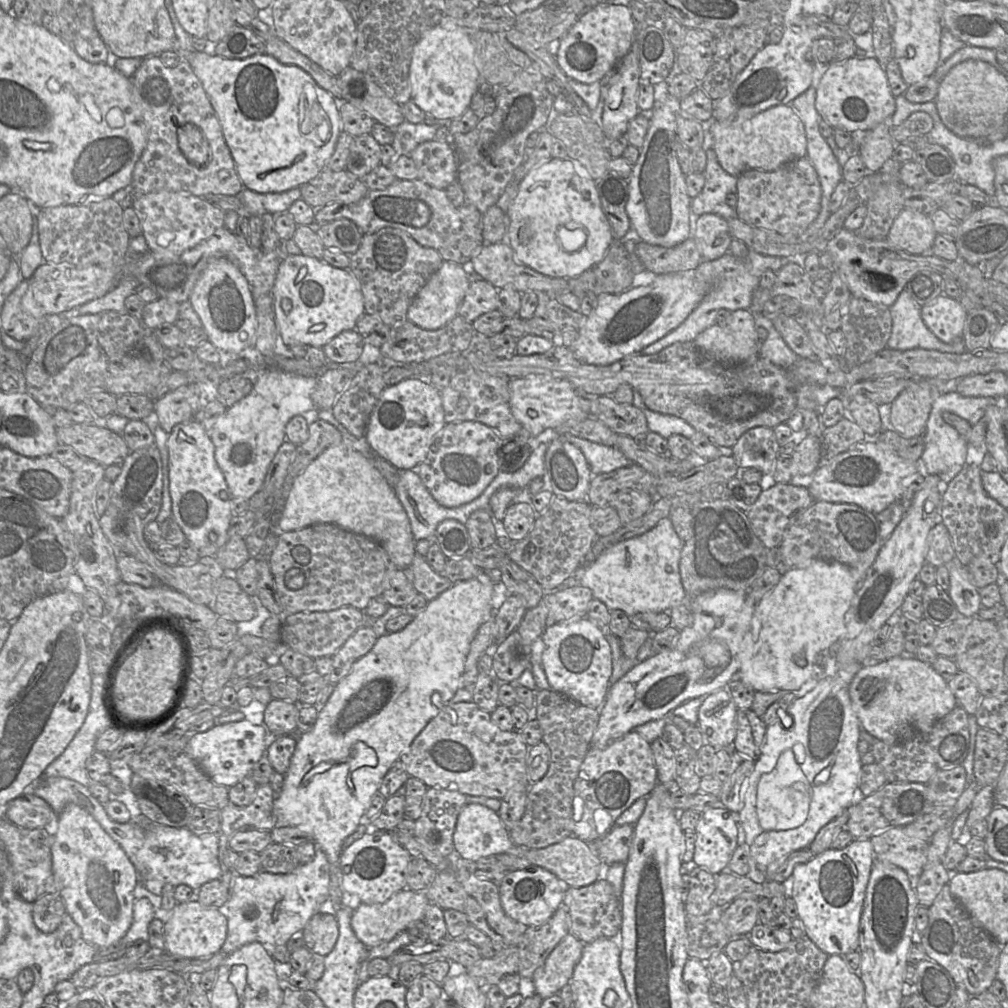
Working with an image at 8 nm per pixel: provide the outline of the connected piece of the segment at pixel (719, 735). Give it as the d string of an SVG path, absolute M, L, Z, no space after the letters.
M728 687L719 689L704 697L697 726L703 736L703 744L709 744L716 751L733 749L736 737L737 708Z

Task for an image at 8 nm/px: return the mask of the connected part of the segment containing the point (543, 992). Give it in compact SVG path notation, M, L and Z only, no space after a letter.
M568 933L535 972L533 993L542 999L559 994L560 990L570 982L584 946L575 936Z

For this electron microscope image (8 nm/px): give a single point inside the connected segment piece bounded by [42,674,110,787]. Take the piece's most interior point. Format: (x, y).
(71, 764)

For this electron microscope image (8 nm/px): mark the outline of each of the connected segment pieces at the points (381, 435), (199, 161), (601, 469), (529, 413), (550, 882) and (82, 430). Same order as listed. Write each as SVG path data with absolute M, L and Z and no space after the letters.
M413 376L384 389L370 416L366 439L396 469L413 470L425 460L434 437L445 425L442 393L428 379Z
M186 123L177 130L178 145L185 158L197 167L206 166L212 152L202 130L192 123Z
M566 437L565 439L581 450L592 475L609 473L631 463L615 446L599 444L577 437Z
M531 374L521 378L510 379L510 408L516 421L526 429L531 438L546 429L556 429L567 421L581 421L589 415L589 400L579 395L565 379L543 374Z
M529 867L508 871L499 882L502 908L511 919L527 926L538 927L547 922L562 905L568 885L550 871Z
M75 424L57 430L58 444L72 447L82 458L90 458L104 467L121 465L129 449L122 435L105 426Z

